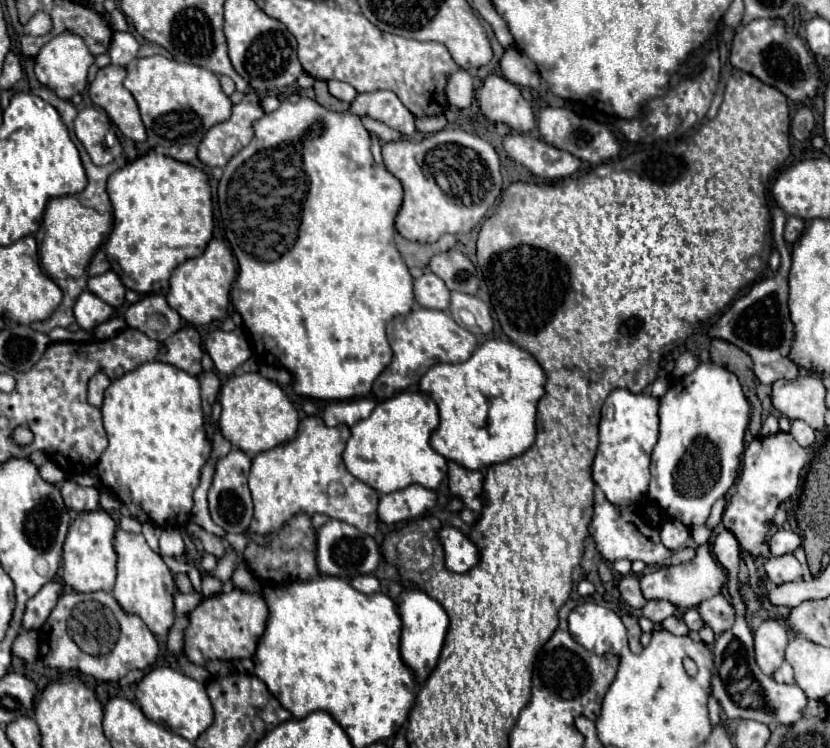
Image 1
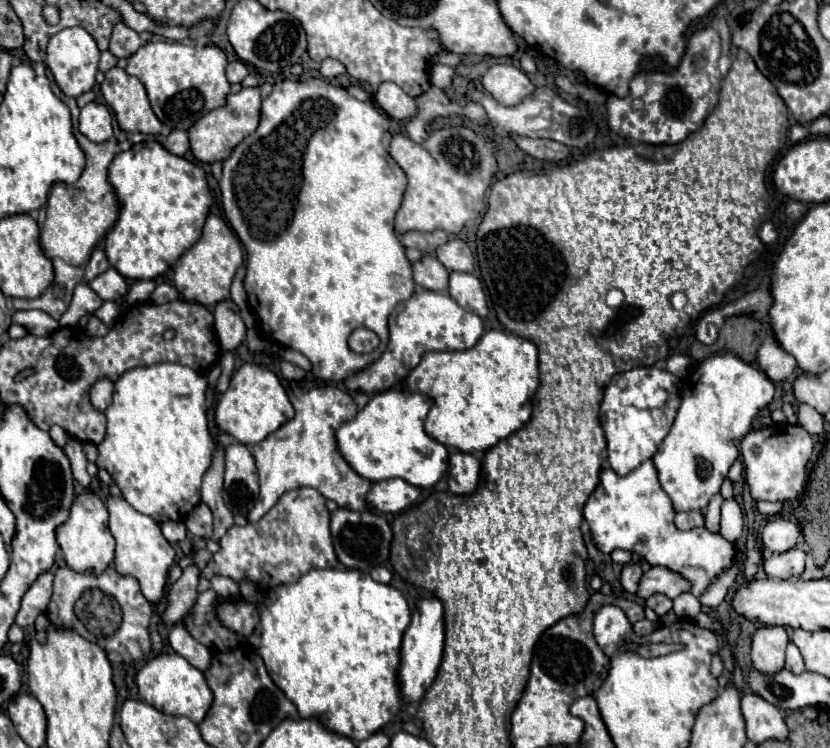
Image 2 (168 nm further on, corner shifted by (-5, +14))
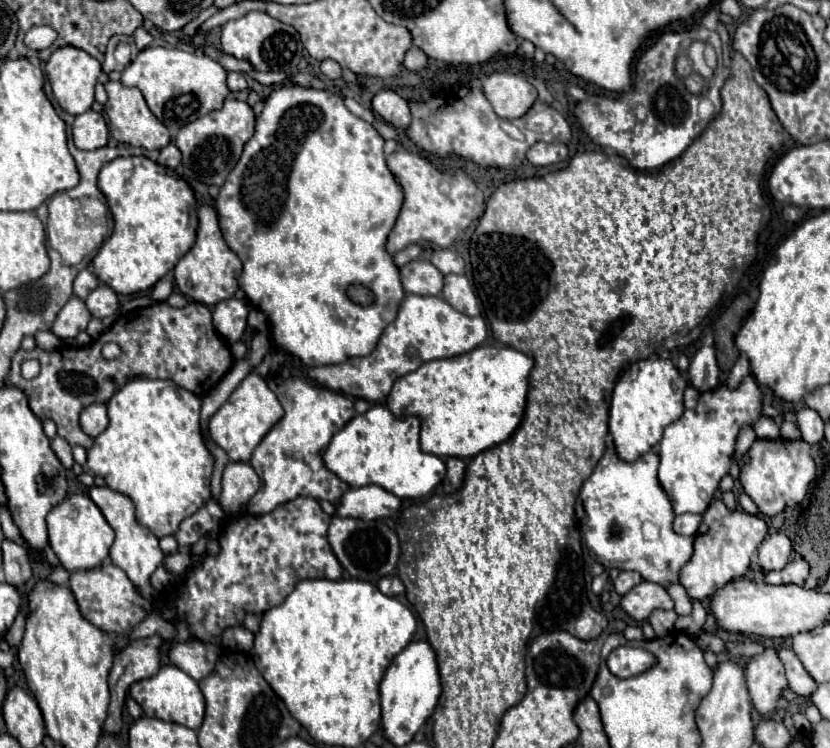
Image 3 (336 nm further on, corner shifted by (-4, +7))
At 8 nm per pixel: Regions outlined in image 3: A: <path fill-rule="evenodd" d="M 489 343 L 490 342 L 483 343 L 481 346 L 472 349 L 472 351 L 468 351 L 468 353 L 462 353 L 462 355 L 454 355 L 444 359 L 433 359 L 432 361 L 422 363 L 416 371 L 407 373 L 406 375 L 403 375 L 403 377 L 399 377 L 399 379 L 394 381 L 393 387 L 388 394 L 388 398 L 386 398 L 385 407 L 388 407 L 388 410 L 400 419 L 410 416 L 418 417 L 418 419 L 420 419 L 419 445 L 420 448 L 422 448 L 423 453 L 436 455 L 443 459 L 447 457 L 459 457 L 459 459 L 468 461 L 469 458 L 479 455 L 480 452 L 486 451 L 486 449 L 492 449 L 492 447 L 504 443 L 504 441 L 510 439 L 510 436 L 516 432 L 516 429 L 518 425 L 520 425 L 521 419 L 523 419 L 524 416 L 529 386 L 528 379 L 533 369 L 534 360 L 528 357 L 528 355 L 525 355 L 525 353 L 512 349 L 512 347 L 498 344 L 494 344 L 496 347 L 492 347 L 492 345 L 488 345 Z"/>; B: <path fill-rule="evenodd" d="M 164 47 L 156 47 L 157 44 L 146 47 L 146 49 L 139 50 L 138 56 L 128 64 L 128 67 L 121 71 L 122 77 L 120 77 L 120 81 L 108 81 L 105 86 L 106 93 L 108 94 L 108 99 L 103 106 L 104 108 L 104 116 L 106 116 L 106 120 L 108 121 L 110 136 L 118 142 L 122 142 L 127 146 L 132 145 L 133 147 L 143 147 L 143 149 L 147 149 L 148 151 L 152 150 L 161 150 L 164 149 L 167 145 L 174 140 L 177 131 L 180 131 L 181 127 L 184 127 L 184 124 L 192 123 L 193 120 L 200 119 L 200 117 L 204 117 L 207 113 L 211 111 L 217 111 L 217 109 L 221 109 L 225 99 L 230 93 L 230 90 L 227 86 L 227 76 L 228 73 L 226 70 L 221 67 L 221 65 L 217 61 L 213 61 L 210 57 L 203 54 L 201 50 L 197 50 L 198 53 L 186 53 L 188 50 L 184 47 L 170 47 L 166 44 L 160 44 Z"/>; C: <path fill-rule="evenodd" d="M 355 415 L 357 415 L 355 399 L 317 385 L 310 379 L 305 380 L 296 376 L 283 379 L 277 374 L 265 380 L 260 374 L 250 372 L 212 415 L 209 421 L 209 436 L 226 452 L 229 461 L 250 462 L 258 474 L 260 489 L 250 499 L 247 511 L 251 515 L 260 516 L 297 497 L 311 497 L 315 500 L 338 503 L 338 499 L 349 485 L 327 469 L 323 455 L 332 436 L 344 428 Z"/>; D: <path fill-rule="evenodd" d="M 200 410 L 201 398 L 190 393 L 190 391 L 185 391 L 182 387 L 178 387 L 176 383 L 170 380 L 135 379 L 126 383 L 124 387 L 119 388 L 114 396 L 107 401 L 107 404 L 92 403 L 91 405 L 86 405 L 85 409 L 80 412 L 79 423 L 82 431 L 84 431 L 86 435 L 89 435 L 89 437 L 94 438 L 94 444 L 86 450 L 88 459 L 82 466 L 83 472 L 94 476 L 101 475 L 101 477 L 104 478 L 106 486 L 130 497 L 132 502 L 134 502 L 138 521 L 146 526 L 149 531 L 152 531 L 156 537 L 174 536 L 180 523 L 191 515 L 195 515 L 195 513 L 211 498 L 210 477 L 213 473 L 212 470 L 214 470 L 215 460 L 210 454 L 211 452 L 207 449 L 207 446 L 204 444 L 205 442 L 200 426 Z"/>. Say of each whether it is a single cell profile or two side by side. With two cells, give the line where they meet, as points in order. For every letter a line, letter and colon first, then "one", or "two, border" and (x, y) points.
A: one
B: two, border (119, 82), (125, 86), (135, 86), (140, 91), (149, 110), (165, 126), (173, 139)
C: two, border (267, 380), (266, 384), (275, 394), (283, 414), (263, 435), (252, 452), (250, 461)
D: two, border (107, 404), (107, 427), (94, 438)

